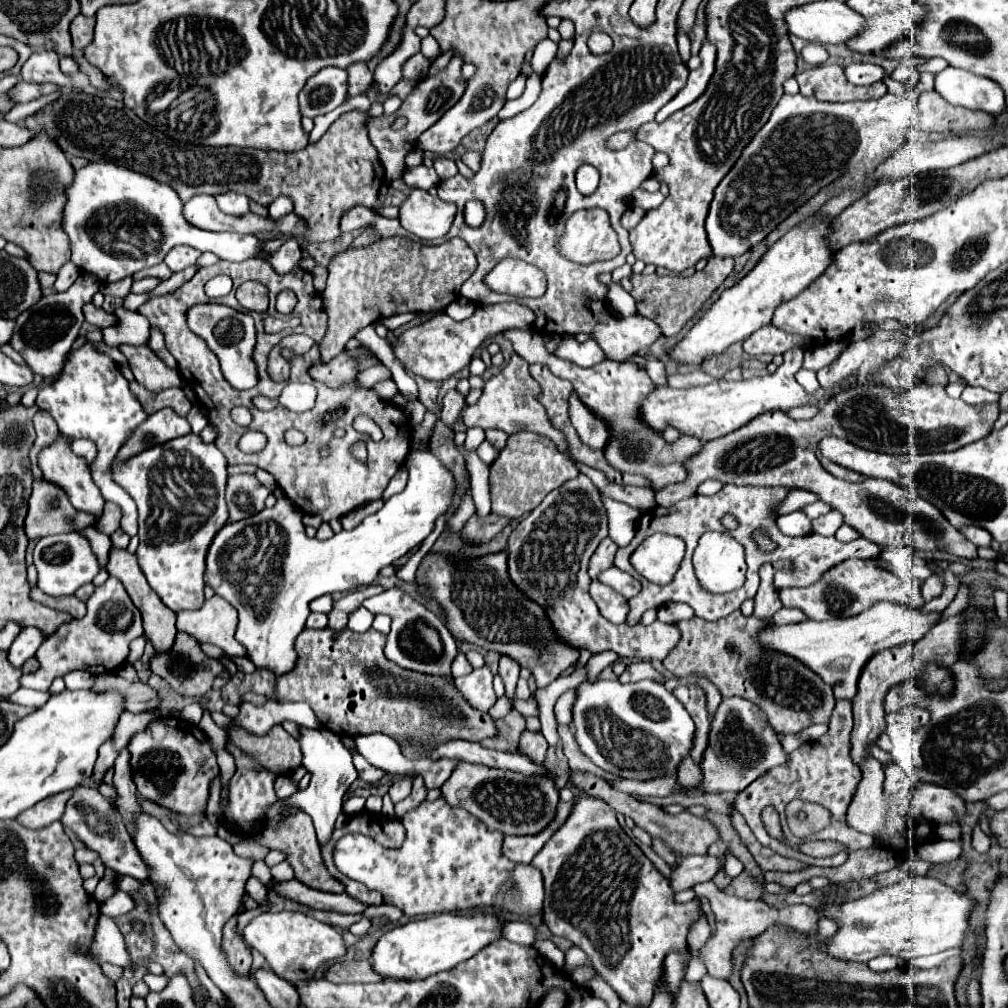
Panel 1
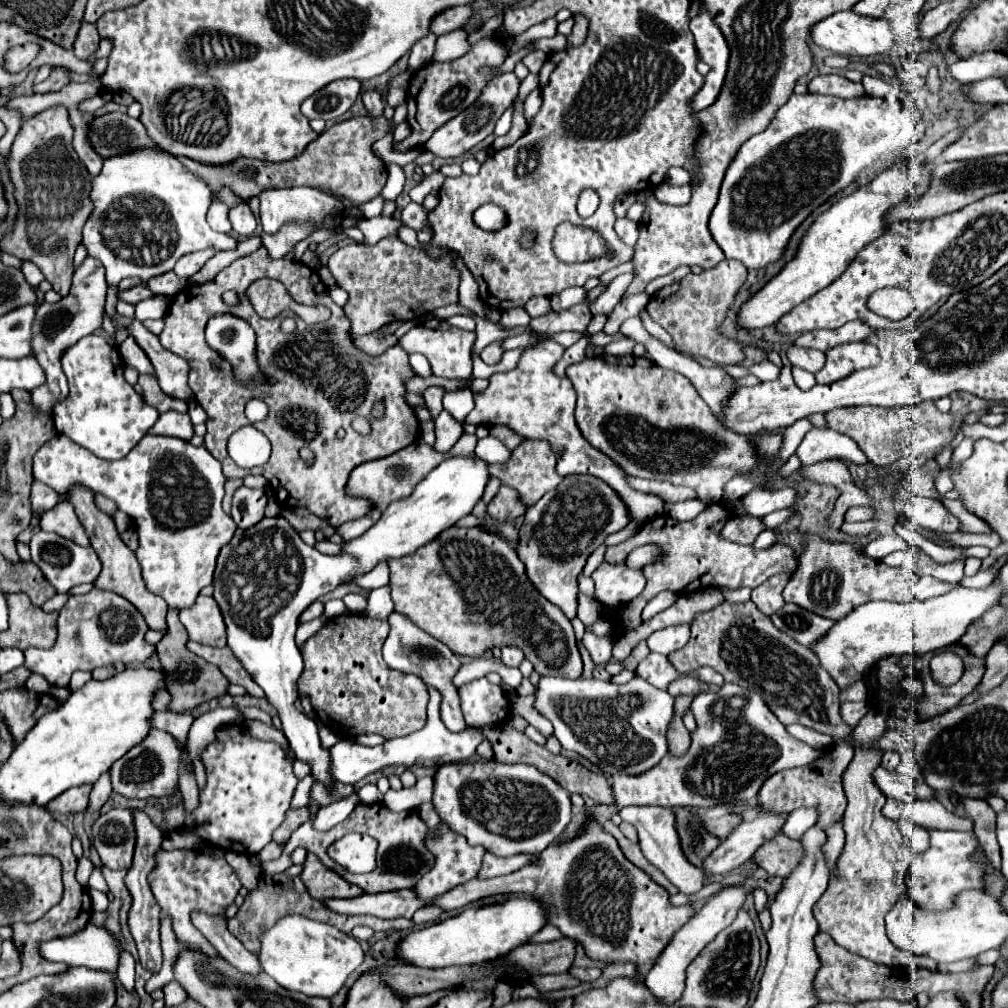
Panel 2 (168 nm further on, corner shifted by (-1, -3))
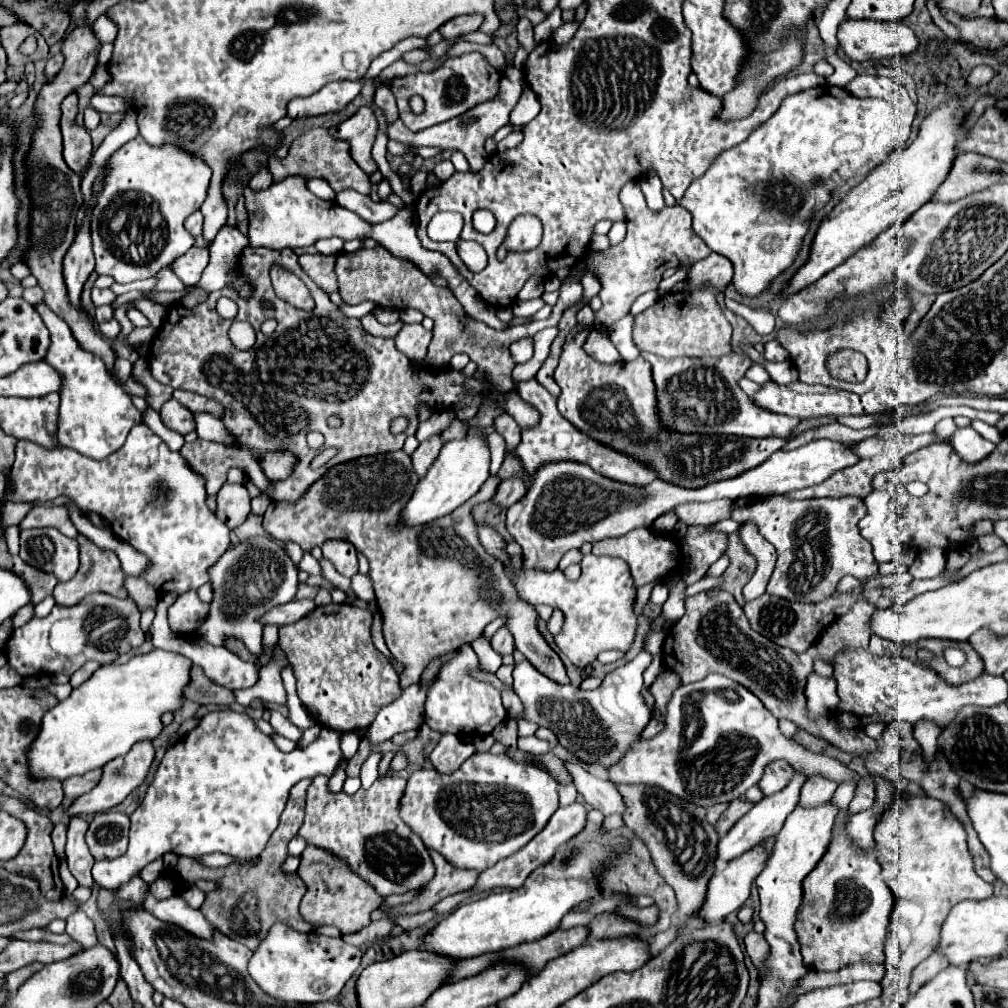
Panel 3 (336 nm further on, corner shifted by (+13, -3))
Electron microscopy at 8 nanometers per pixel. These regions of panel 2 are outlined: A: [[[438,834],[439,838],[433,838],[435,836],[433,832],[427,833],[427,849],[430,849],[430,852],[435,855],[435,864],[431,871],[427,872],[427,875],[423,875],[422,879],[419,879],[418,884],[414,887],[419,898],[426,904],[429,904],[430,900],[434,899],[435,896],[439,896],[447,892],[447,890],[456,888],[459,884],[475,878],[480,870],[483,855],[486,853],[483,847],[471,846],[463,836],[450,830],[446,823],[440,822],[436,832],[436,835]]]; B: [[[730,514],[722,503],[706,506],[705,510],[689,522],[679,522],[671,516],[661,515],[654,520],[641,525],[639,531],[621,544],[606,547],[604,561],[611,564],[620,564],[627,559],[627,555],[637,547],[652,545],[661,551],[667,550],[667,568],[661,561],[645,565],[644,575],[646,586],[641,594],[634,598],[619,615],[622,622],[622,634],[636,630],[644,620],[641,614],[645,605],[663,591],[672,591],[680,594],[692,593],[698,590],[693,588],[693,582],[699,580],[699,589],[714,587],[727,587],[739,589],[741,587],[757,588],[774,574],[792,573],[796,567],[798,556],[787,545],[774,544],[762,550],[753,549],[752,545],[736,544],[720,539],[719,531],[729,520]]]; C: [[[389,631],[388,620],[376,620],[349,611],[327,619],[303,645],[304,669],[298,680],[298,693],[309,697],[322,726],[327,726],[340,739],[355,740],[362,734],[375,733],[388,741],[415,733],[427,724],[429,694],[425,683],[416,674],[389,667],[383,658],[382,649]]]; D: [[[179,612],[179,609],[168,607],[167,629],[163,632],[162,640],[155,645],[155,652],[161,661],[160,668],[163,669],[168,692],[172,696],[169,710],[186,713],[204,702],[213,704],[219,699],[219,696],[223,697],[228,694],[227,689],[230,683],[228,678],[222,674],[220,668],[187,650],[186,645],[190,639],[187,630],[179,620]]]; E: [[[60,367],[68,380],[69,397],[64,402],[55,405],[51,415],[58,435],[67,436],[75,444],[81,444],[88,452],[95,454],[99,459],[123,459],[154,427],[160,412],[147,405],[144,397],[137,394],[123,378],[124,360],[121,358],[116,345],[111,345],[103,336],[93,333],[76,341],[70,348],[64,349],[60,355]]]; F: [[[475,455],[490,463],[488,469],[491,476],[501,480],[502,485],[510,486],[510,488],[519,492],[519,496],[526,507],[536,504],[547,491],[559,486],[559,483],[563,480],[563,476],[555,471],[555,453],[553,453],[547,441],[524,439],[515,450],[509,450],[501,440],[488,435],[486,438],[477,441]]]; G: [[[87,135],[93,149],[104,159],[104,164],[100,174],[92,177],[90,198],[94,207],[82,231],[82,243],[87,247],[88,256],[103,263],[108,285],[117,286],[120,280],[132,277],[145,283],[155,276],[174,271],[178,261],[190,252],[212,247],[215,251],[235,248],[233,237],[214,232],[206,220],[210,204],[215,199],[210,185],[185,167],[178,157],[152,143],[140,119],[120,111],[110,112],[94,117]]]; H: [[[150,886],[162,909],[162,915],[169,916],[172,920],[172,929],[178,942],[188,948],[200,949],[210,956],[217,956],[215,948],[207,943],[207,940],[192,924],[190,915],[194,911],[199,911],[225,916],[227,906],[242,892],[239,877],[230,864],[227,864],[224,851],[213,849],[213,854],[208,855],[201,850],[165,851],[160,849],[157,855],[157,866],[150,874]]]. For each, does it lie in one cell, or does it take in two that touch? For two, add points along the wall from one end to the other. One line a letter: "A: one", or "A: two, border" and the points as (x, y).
A: one
B: one
C: one
D: one
E: one
F: two, border (512, 450), (510, 458), (505, 462), (493, 462), (490, 464)
G: two, border (157, 147), (131, 148), (128, 151), (119, 152), (104, 159)
H: one

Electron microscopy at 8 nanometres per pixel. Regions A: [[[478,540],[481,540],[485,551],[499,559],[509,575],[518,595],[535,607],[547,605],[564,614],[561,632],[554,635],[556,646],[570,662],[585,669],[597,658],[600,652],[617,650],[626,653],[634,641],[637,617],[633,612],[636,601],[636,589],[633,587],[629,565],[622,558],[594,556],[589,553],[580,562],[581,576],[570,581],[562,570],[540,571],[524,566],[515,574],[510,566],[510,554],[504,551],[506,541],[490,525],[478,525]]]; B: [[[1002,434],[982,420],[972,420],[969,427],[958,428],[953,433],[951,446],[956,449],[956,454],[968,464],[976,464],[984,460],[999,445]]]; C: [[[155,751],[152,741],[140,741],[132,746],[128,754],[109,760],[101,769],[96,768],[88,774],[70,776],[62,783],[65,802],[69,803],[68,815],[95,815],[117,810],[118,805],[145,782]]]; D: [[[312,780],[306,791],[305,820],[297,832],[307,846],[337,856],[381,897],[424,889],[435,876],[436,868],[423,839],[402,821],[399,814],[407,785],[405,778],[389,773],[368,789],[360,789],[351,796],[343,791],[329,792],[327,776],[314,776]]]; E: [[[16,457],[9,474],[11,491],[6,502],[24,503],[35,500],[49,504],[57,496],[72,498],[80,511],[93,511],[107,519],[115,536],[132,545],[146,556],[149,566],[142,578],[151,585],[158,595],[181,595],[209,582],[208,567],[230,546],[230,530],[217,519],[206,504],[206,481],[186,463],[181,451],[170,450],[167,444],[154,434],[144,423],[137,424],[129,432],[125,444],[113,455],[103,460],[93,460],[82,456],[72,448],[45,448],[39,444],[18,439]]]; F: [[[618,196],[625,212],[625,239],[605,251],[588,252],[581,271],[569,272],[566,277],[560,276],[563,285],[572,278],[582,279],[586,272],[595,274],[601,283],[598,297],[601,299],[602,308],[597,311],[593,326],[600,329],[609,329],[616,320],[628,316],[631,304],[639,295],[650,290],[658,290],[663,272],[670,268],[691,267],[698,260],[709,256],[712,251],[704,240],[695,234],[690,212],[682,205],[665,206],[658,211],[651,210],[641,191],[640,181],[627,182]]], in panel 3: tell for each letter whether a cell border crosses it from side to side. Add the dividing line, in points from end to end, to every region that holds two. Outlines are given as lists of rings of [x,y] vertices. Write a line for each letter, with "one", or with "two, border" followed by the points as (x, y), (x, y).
A: one
B: two, border (970, 426), (983, 436), (995, 445)
C: two, border (101, 769), (97, 783), (88, 791), (68, 802)
D: one
E: one
F: one

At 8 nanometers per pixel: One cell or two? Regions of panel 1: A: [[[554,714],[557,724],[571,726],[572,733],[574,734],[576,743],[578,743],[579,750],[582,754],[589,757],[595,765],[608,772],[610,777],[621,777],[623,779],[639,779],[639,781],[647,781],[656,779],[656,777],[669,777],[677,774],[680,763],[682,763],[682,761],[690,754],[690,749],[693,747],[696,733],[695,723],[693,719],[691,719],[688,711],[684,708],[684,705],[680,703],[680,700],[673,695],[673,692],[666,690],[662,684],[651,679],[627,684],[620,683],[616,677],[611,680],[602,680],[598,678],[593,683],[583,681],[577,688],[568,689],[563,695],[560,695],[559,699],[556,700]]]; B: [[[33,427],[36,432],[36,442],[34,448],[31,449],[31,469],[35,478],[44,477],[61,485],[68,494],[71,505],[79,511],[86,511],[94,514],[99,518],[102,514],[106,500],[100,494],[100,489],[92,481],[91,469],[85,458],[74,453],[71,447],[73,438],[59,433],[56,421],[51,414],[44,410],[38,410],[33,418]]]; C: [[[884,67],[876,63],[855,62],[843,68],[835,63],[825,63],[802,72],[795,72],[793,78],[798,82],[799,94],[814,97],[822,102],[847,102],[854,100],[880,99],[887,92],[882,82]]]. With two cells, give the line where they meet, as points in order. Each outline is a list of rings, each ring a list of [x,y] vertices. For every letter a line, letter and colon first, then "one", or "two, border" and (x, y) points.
A: two, border (577, 688), (577, 696), (571, 709), (571, 725)
B: two, border (59, 434), (36, 454), (37, 467), (43, 475)
C: two, border (843, 68), (845, 77), (853, 84), (868, 85), (879, 80), (881, 81)

